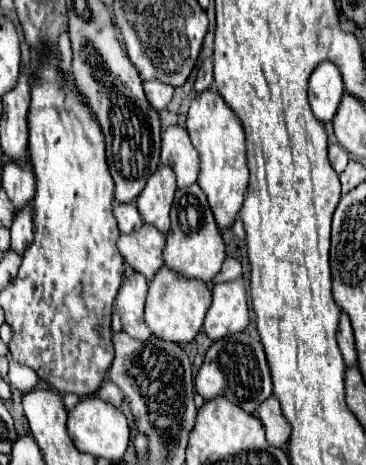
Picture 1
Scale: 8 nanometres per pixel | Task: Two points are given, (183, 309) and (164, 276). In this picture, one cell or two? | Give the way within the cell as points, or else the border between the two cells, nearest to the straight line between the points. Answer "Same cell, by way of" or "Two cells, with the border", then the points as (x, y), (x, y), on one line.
Same cell, by way of (177, 293)

